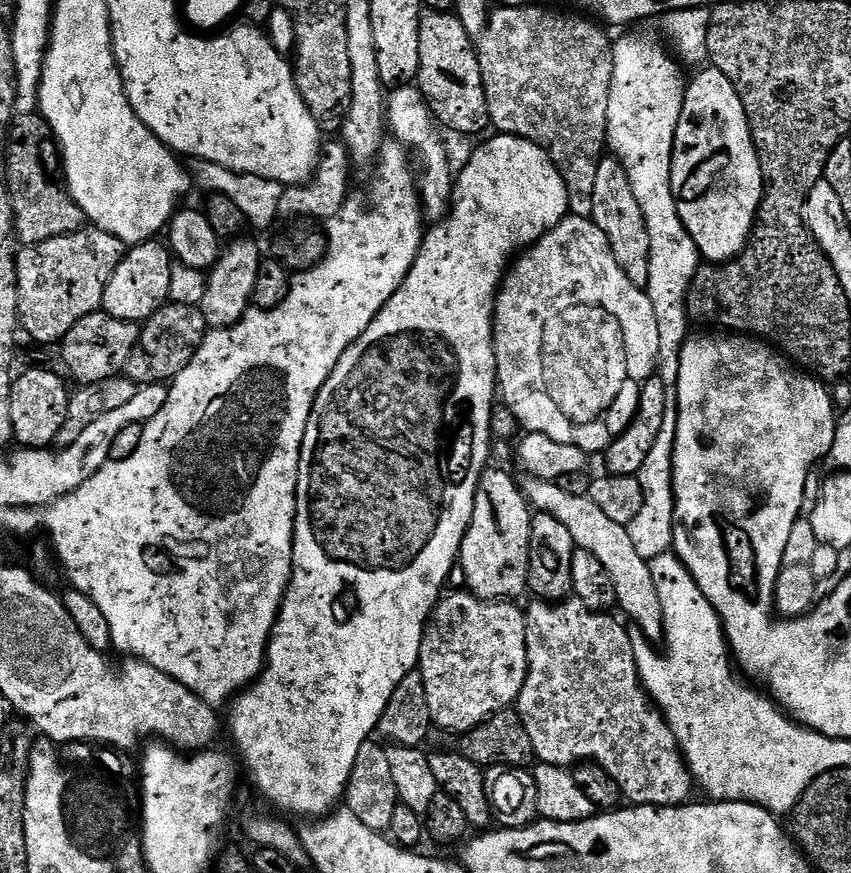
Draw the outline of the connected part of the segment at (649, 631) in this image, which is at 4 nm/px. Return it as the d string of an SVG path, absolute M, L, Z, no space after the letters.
M531 478L525 479L525 484L522 484L522 493L524 495L524 499L528 501L529 505L536 512L545 512L546 514L550 514L554 518L558 520L558 522L562 522L562 526L566 526L566 530L570 530L570 534L572 535L572 543L576 548L581 548L582 550L586 550L590 554L594 554L594 558L598 558L598 562L602 562L602 566L606 570L606 574L610 578L610 582L612 583L612 595L614 597L615 603L618 605L620 603L620 608L625 612L626 615L629 616L632 620L637 620L638 623L644 627L643 635L648 638L653 638L652 636L659 637L662 632L662 610L660 609L660 603L658 602L658 590L654 590L654 578L650 574L650 570L648 569L649 561L643 560L641 556L638 554L636 550L634 550L634 544L630 542L630 538L628 537L628 529L625 525L619 524L618 522L610 522L610 518L606 518L606 514L602 514L602 510L598 510L598 506L594 506L594 502L589 500L587 496L575 496L574 494L566 494L566 490L562 490L559 486L556 485L555 482L545 482L543 480L533 480Z

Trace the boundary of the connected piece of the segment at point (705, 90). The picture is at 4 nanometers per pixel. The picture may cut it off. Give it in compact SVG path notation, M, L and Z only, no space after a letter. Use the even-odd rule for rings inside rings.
M711 66L705 68L705 72L687 81L684 90L682 112L672 142L670 186L678 218L688 231L696 251L705 261L723 262L734 259L748 242L748 235L756 222L756 212L760 209L760 199L764 196L764 175L744 107L730 78Z

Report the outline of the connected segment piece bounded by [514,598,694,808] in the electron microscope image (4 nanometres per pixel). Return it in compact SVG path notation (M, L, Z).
M569 598L563 602L532 602L529 608L526 608L526 615L524 621L526 622L526 658L528 659L528 673L526 674L526 682L522 686L520 691L520 697L516 699L514 705L515 711L519 712L522 718L522 726L526 726L526 734L530 734L530 742L532 743L532 755L541 764L553 764L559 768L568 768L569 766L575 766L581 762L599 762L598 767L600 771L606 773L610 778L614 778L614 782L620 787L620 795L629 805L639 806L645 804L646 806L654 806L655 808L674 808L678 804L683 804L689 799L688 796L691 792L694 792L694 781L692 779L692 773L688 771L687 764L684 763L684 757L680 754L680 743L676 741L676 735L670 730L670 726L664 721L663 714L660 713L659 708L652 703L647 692L644 691L640 683L640 675L636 669L636 659L634 658L634 650L632 649L634 640L633 637L628 637L628 632L619 624L616 620L611 620L610 617L604 616L608 614L601 614L599 611L593 610L581 604L579 600L575 598Z

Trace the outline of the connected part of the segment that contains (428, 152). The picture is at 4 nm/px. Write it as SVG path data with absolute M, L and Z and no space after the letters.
M401 86L391 89L386 100L386 128L395 143L404 145L409 153L420 159L418 168L418 195L422 212L429 221L439 222L444 219L452 203L452 185L454 168L448 165L448 152L440 141L441 133L434 123L432 114L420 95L419 87Z

